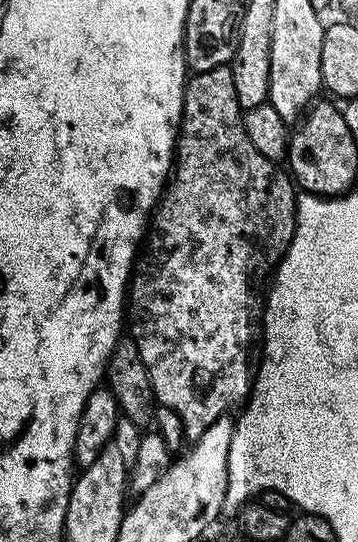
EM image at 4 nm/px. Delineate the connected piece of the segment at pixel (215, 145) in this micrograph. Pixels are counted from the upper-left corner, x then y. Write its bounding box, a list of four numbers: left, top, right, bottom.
[129,67,296,442]

